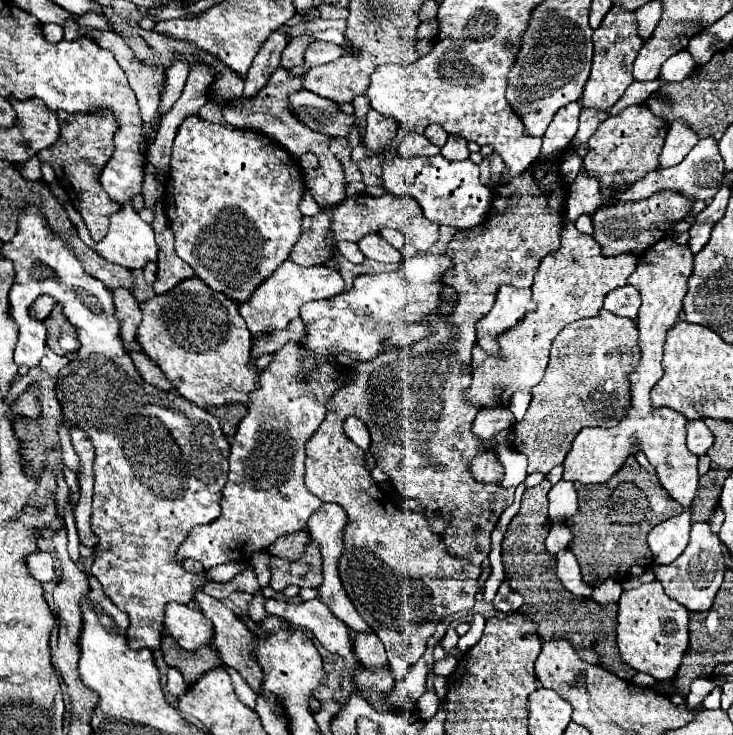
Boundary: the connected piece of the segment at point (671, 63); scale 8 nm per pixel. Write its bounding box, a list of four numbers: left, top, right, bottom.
[659,50,697,84]

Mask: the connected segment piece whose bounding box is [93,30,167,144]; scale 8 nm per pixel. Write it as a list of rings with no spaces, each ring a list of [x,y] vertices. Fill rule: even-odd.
[[[93,32],[95,42],[101,48],[107,48],[113,52],[119,66],[125,70],[129,86],[137,94],[139,106],[141,106],[141,120],[143,124],[151,124],[153,130],[147,136],[147,142],[151,144],[155,140],[157,132],[157,118],[159,118],[159,102],[165,90],[165,70],[159,70],[157,66],[149,66],[143,60],[135,56],[135,52],[127,46],[125,38],[117,32]]]

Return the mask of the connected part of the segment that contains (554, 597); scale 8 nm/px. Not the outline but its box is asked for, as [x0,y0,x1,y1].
[503,478,635,680]

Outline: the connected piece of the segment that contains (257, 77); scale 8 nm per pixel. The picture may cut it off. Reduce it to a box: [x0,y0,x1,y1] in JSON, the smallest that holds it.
[243,28,287,98]

